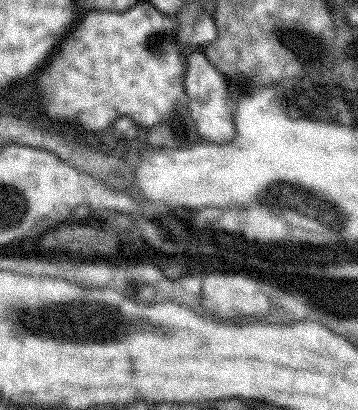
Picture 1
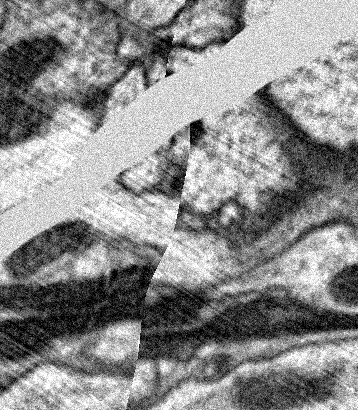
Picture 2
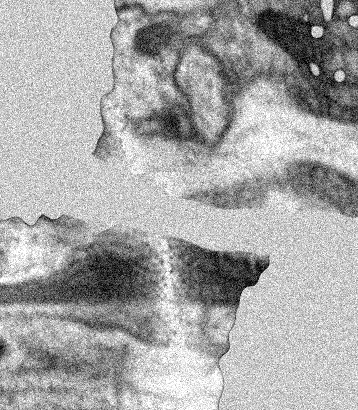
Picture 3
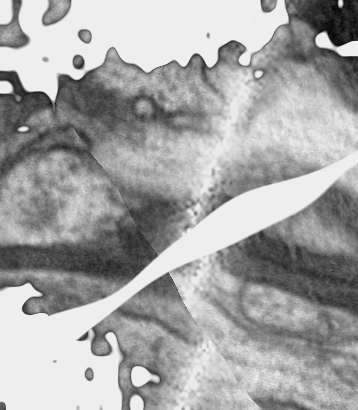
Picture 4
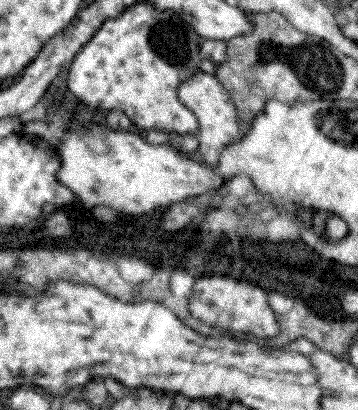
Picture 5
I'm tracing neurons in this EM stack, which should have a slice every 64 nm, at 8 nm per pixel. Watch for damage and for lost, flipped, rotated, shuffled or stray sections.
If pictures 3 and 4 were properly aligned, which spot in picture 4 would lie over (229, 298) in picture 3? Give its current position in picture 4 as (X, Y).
(266, 279)

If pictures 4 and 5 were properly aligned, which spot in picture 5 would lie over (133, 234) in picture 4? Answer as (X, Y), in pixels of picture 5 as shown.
(79, 213)

